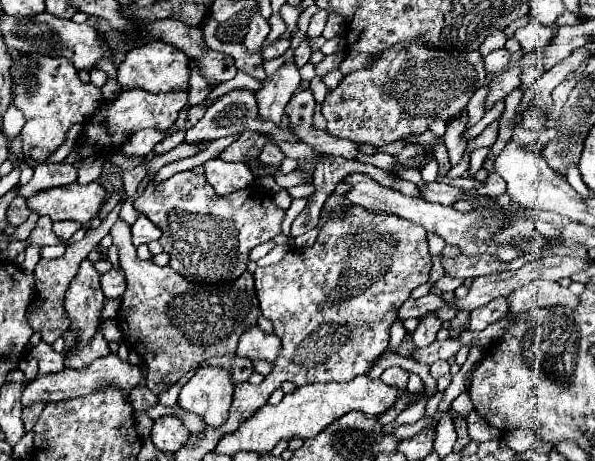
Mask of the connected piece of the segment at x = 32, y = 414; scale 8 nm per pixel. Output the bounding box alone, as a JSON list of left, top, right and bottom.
[22,402,43,430]

